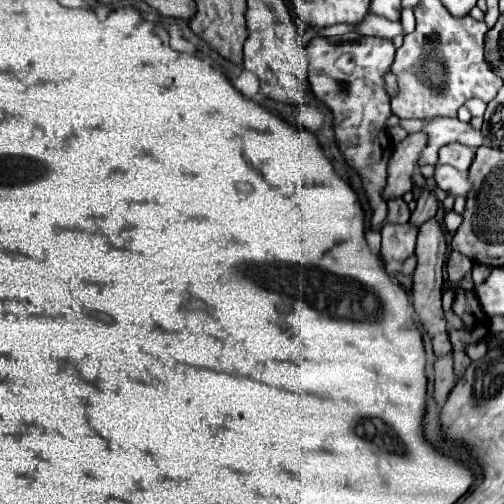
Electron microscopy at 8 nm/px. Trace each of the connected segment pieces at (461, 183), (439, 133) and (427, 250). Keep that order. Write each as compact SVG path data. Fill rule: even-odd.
M437 165L433 179L437 181L437 187L447 191L453 197L463 197L469 193L469 173L461 173L449 165Z
M435 117L429 119L429 123L423 127L423 131L429 137L427 147L421 153L421 161L419 165L427 165L427 163L437 163L437 153L443 145L447 143L461 143L461 145L469 145L469 147L481 147L483 145L483 133L479 129L473 129L471 123L459 121L457 117Z
M431 217L429 221L425 221L425 225L421 225L419 229L419 237L417 237L417 269L413 271L413 305L415 311L419 315L421 325L429 331L429 335L433 337L433 349L437 353L437 357L447 355L451 351L451 343L447 337L447 321L445 321L445 313L441 309L441 291L443 291L443 265L449 253L449 245L447 245L447 237L445 237L445 227L439 221L439 217Z

